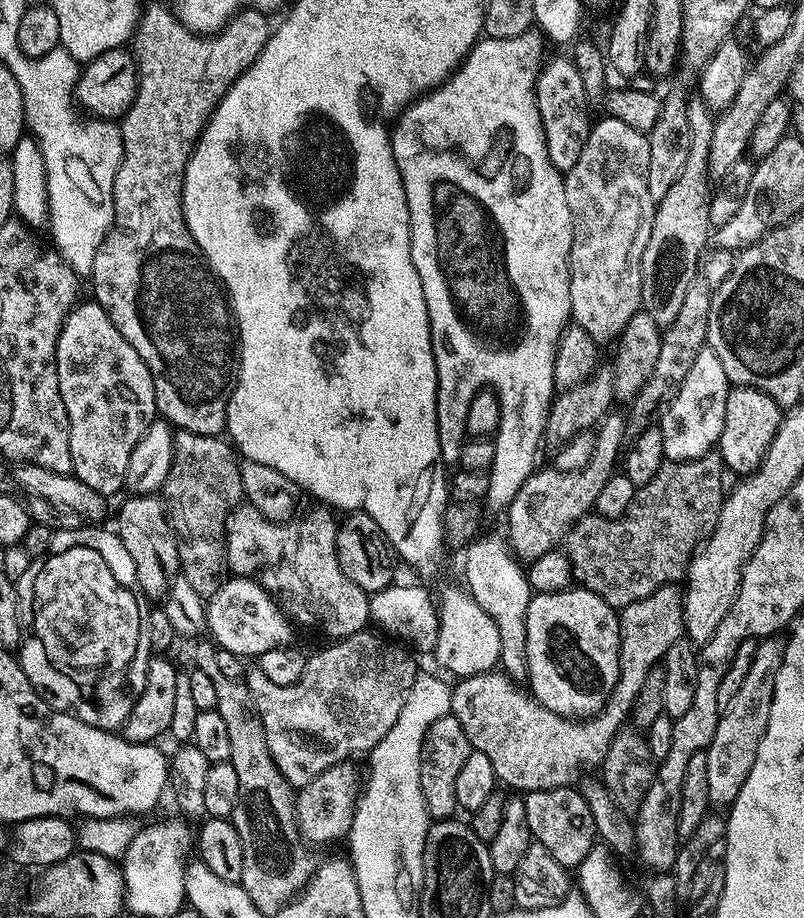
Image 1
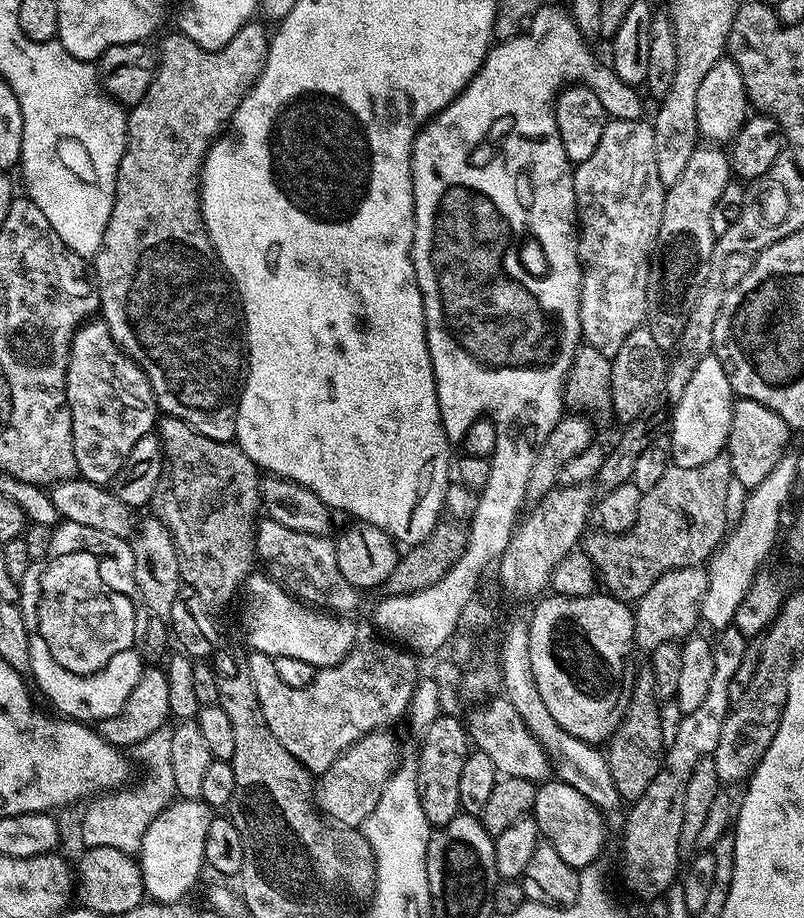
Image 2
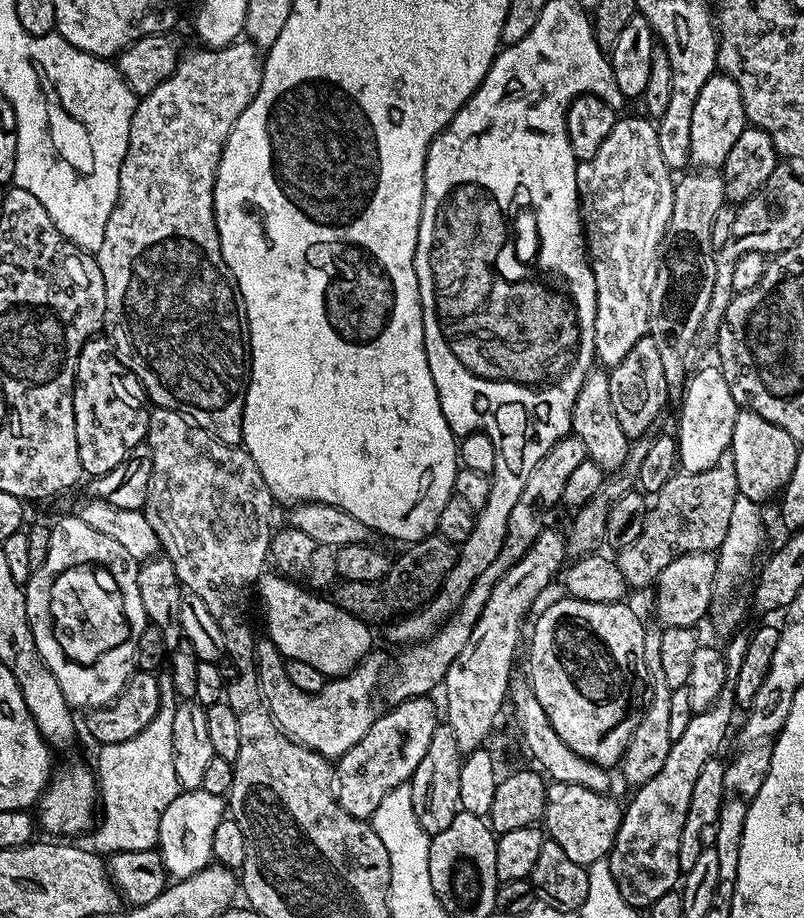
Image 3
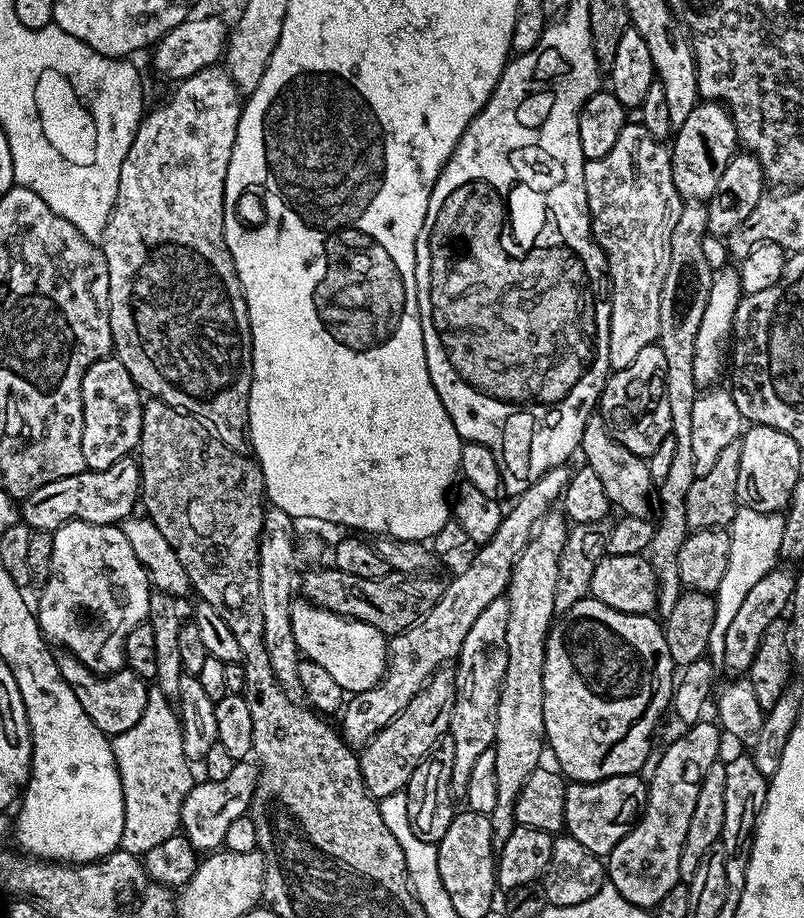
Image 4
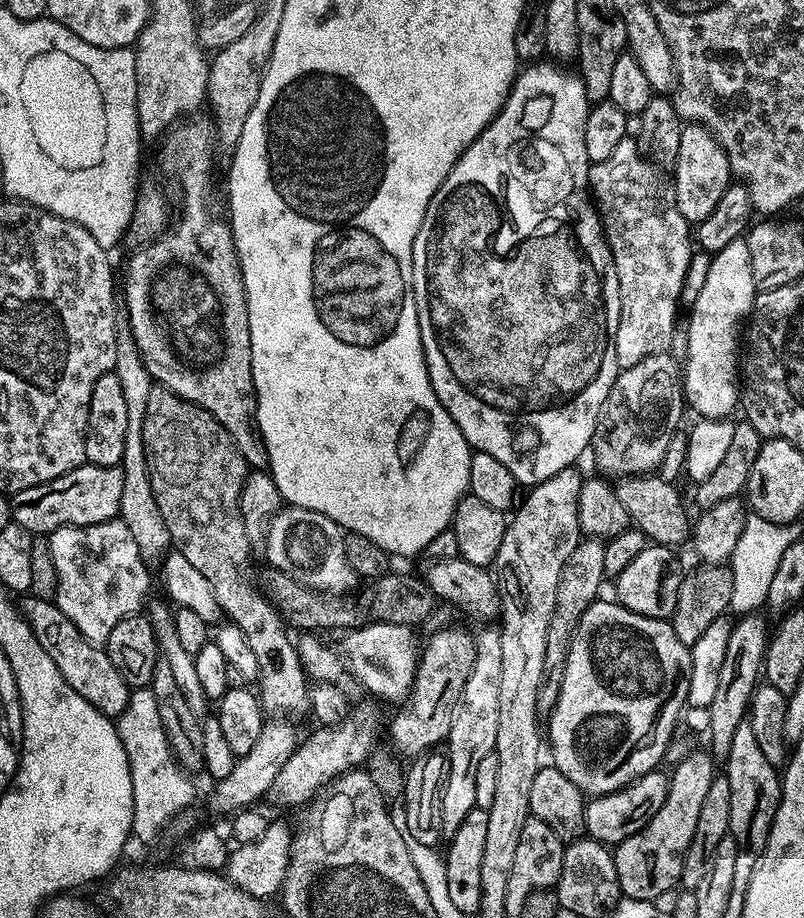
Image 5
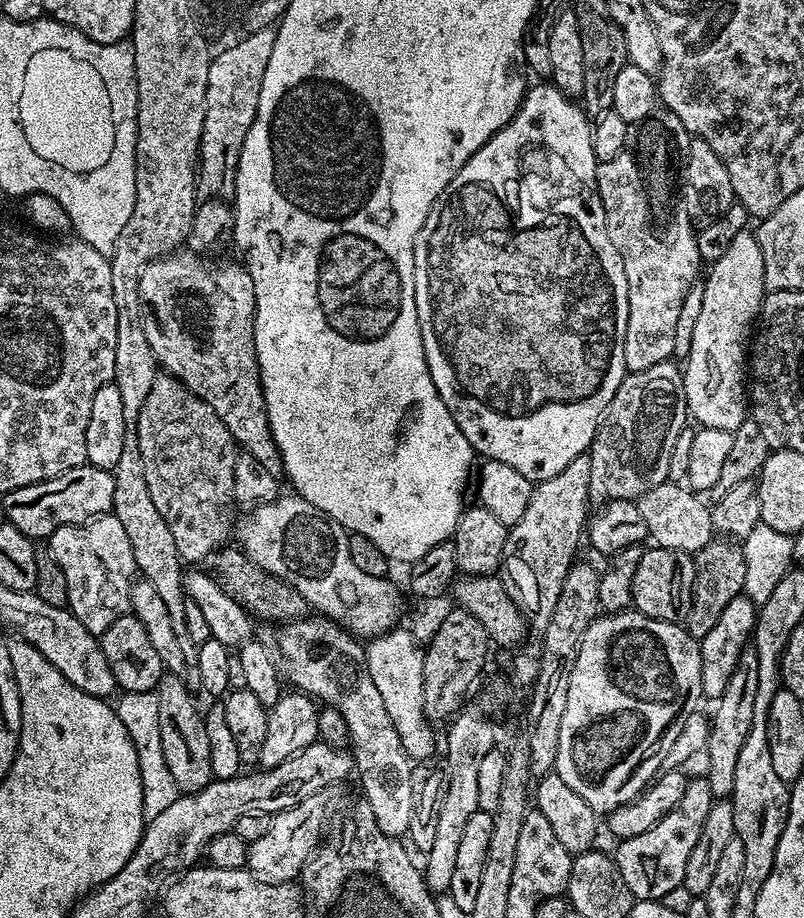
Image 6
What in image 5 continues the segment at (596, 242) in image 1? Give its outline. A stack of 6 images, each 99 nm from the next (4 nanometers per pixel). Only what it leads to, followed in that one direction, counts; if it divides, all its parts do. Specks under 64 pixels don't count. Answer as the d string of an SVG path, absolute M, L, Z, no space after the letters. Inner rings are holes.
M632 138L618 142L614 154L610 154L606 162L592 164L588 169L590 195L595 203L596 213L600 215L600 224L604 227L604 237L612 251L612 261L620 283L620 313L618 334L614 334L614 354L621 370L642 362L642 358L650 358L671 349L672 339L678 330L676 306L681 305L680 294L688 264L692 261L694 244L690 239L689 229L676 228L674 204L669 193L668 196L664 193L664 180L660 176L663 176L661 169L640 151L639 143Z

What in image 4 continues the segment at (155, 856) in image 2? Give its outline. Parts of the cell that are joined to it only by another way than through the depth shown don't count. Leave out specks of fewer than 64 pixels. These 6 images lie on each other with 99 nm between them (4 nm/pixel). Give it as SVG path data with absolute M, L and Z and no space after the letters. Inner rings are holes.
M238 762L234 770L230 770L227 778L222 778L222 782L214 782L207 778L193 783L190 794L186 794L186 802L182 802L182 814L180 815L180 827L182 835L187 838L192 847L201 853L208 854L213 850L219 849L226 838L226 826L234 822L234 818L242 818L252 806L252 795L256 793L256 774L258 768L252 762Z

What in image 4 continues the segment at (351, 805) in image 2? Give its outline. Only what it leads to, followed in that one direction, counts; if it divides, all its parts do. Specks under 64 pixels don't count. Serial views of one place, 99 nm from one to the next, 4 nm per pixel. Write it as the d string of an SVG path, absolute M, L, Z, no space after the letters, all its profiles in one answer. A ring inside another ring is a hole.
M445 666L433 674L431 680L424 685L424 689L408 703L406 710L402 710L402 714L398 714L398 718L391 720L369 744L364 745L362 751L359 753L360 773L364 779L366 790L370 795L374 798L389 796L401 791L407 785L410 774L414 774L414 770L420 765L420 761L431 753L428 751L435 746L436 739L443 732L445 735L449 731L450 718L454 714L455 697L456 673L451 667Z

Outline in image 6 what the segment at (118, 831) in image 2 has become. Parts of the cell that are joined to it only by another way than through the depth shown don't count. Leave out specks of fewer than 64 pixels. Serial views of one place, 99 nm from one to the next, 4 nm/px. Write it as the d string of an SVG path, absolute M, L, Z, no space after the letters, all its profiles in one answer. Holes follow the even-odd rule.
M155 691L124 692L121 697L120 701L115 701L114 707L138 754L138 770L142 778L142 810L145 821L149 821L158 818L158 814L167 810L182 793L170 774L170 766L166 766L166 754L162 754L162 738L158 731L158 698Z

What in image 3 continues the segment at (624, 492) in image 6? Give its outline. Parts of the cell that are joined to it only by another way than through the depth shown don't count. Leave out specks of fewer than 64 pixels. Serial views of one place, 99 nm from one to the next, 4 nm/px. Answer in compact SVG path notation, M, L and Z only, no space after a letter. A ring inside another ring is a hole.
M647 335L638 340L637 345L608 372L610 382L610 402L614 404L614 418L622 425L622 430L630 438L644 438L656 424L656 419L664 412L670 402L665 371L658 346L652 336Z

